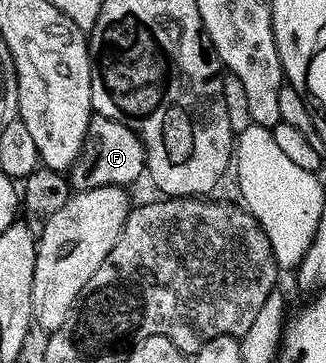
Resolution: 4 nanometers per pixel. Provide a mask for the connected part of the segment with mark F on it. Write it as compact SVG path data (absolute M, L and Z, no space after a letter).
M91 117L82 154L68 173L69 184L78 191L109 185L130 187L138 176L145 173L146 146L143 145L142 138L126 122L118 121L115 117Z

